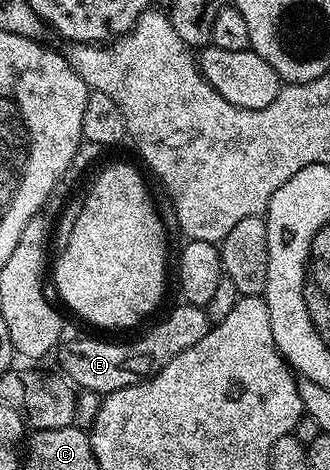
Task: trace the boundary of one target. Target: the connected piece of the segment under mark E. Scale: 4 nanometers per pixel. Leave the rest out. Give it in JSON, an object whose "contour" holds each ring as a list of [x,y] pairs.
{"contour":[[[177,303],[178,306],[161,324],[156,324],[145,336],[137,338],[133,344],[115,344],[112,340],[72,340],[61,343],[59,371],[77,389],[86,392],[107,394],[134,386],[143,380],[149,380],[166,362],[178,358],[182,350],[190,350],[194,342],[206,338],[210,321],[207,311],[199,304]]]}

